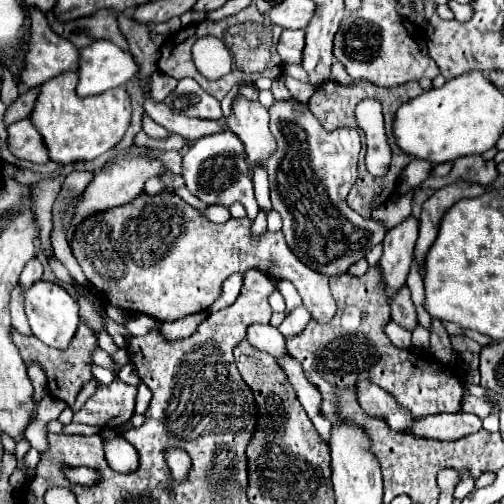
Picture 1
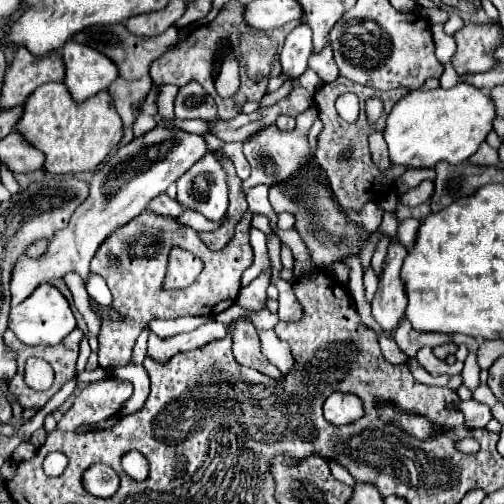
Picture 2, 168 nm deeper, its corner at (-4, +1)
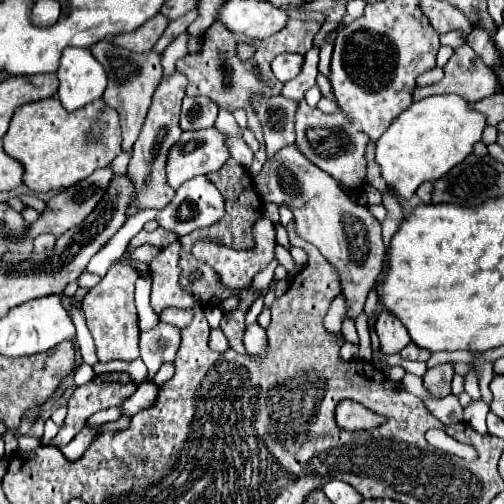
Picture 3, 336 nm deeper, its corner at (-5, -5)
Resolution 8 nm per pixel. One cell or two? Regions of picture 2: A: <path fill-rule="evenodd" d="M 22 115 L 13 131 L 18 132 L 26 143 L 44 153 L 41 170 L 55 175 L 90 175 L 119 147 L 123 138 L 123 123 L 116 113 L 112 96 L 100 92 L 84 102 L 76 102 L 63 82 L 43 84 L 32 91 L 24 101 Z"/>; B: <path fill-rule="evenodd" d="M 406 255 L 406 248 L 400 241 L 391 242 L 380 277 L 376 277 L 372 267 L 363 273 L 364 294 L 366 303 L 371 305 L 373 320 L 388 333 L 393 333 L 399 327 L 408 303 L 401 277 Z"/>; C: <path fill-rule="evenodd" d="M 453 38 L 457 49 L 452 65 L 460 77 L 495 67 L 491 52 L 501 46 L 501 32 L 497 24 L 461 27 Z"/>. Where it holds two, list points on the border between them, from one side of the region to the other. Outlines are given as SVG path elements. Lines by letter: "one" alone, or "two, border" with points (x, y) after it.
A: one
B: two, border (379, 277), (376, 291), (371, 299), (371, 305)
C: one

